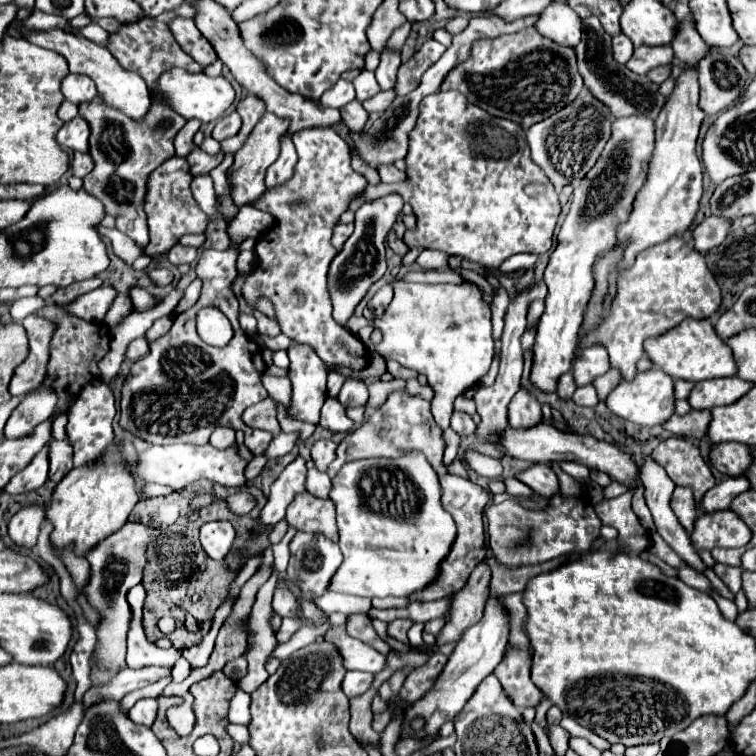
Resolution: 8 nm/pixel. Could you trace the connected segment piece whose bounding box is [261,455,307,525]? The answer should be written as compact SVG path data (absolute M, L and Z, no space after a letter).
M297 455L279 475L279 479L271 485L271 493L267 499L267 505L261 511L261 523L275 525L285 517L287 505L295 499L295 495L305 491L305 459Z

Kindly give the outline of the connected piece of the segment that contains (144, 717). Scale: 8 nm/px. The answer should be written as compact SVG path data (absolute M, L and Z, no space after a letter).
M139 699L131 711L131 721L139 723L139 725L145 725L145 727L151 727L153 721L155 721L155 715L157 715L157 699Z

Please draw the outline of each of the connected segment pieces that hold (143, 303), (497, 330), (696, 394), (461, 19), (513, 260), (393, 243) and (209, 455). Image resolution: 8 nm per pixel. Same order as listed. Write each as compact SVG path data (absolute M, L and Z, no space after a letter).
M137 285L129 287L129 295L131 295L133 303L135 303L135 309L139 309L139 311L151 309L151 307L155 305L155 299L153 299L145 289L141 289L141 287L137 287Z
M503 287L496 289L496 294L490 307L493 327L492 336L495 341L501 338L504 327L504 316L509 303L510 299L506 290Z
M723 377L723 379L707 379L695 383L691 395L687 397L691 409L713 409L719 405L731 405L741 399L753 383L747 383L739 377Z
M461 13L461 15L453 17L453 19L447 23L446 29L449 33L461 33L461 31L467 27L467 21L469 21L467 13Z
M533 253L515 255L515 257L509 257L507 261L503 261L499 271L501 273L513 273L513 271L519 271L519 269L529 269L529 267L535 265L535 261L537 261L537 255L533 255Z
M393 231L389 233L389 237L387 237L387 241L389 241L389 247L397 253L397 255L401 255L401 257L405 257L407 253L409 253L409 247L405 245L405 241L403 239L399 239Z
M211 443L207 445L151 445L143 453L139 453L137 461L137 475L145 483L159 483L171 489L183 489L197 479L211 479L225 487L243 487L247 483L245 467L249 465L247 459L239 455L239 447L217 449Z

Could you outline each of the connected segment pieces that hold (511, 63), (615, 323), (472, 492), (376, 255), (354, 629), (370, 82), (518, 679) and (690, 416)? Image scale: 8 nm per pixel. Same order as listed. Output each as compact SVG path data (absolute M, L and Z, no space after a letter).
M531 27L519 33L475 41L469 59L447 73L441 89L457 89L487 113L511 119L523 129L529 129L575 99L583 89L583 79L577 71L575 51L547 41L547 37Z
M675 237L641 251L635 265L619 275L617 295L607 319L601 321L601 301L589 301L581 327L581 343L603 343L609 351L611 367L617 367L623 379L633 379L637 373L635 363L643 357L643 339L669 331L685 317L711 319L717 315L721 301L721 287L709 271L705 257L687 245L683 237Z
M449 473L441 477L441 489L443 489L443 499L441 499L443 509L447 513L451 513L451 517L457 525L457 539L455 539L455 545L451 547L451 553L447 555L447 561L443 561L439 581L435 581L435 585L429 585L423 593L415 593L415 597L409 597L409 601L433 601L433 599L443 599L451 593L457 593L465 585L471 571L487 555L483 515L485 515L485 507L487 507L489 499L491 499L489 491L483 489L481 485L469 481L469 479L463 479L459 475L449 475Z
M387 195L387 197L375 199L373 203L363 203L355 211L355 231L345 241L341 251L333 257L329 275L327 275L329 295L333 303L333 317L339 325L345 325L349 321L349 317L353 315L355 307L365 297L369 287L385 275L387 271L385 237L391 231L401 207L403 207L403 199L399 195Z
M351 615L351 617L349 617L349 629L347 629L347 633L349 633L351 637L361 639L363 643L371 645L371 647L377 649L381 655L389 655L389 653L393 651L393 649L387 645L387 641L381 639L381 637L375 633L375 629L373 629L373 625L371 625L371 619L369 619L367 615Z
M361 71L361 75L355 77L353 85L355 85L355 91L357 91L357 99L359 101L371 99L373 95L379 93L379 85L375 81L375 73L373 71Z
M511 593L511 595L505 595L503 597L503 603L507 605L509 613L511 613L511 635L509 635L509 651L507 651L507 657L495 667L495 677L501 681L507 697L511 699L511 703L515 707L535 707L541 703L543 699L543 693L535 687L535 683L531 681L531 659L529 659L529 653L527 653L527 647L529 647L529 639L527 635L521 631L521 625L523 625L523 619L527 615L527 609L523 605L523 593Z
M689 411L687 415L671 415L663 423L663 429L679 437L705 439L709 419L711 419L711 411Z

